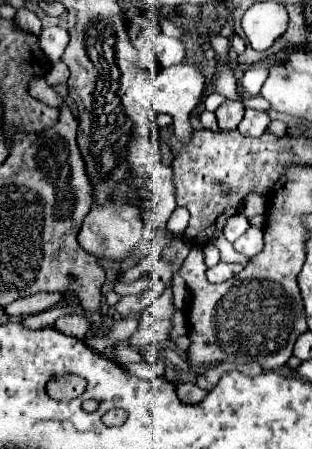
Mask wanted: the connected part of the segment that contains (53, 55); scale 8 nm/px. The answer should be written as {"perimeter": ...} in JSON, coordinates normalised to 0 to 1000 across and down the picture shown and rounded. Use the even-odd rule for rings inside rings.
{"perimeter":[[[176,56],[176,60],[138,60],[138,69],[125,78],[125,100],[131,100],[131,109],[144,114],[144,122],[170,140],[196,131],[215,96],[221,96],[221,73],[202,60],[189,60],[189,56]]]}

